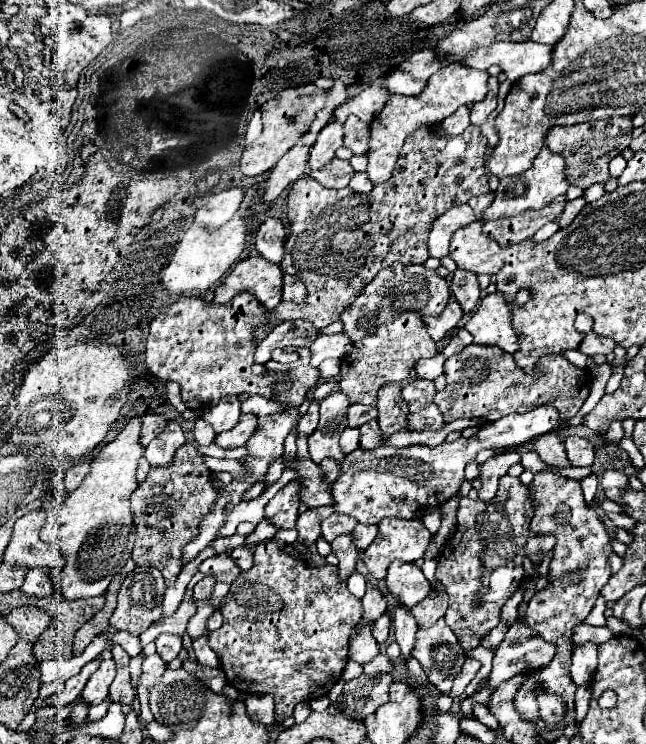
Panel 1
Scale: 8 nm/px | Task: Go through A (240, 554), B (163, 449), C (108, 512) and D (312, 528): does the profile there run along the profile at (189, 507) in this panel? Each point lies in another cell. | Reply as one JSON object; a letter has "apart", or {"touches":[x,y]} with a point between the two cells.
{"A":"apart","B":{"touches":[171,459]},"C":{"touches":[132,519]},"D":"apart"}

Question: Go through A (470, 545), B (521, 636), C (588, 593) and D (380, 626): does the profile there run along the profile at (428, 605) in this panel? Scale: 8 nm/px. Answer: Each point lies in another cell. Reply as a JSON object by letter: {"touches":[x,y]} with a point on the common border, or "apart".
{"A":{"touches":[447,603]},"B":"apart","C":"apart","D":"apart"}

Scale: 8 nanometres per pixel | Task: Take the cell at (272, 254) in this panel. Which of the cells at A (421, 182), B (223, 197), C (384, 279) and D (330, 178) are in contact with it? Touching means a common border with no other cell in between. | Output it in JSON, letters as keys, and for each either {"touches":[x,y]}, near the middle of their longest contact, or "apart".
{"A":{"touches":[285,243]},"B":"apart","C":"apart","D":"apart"}

